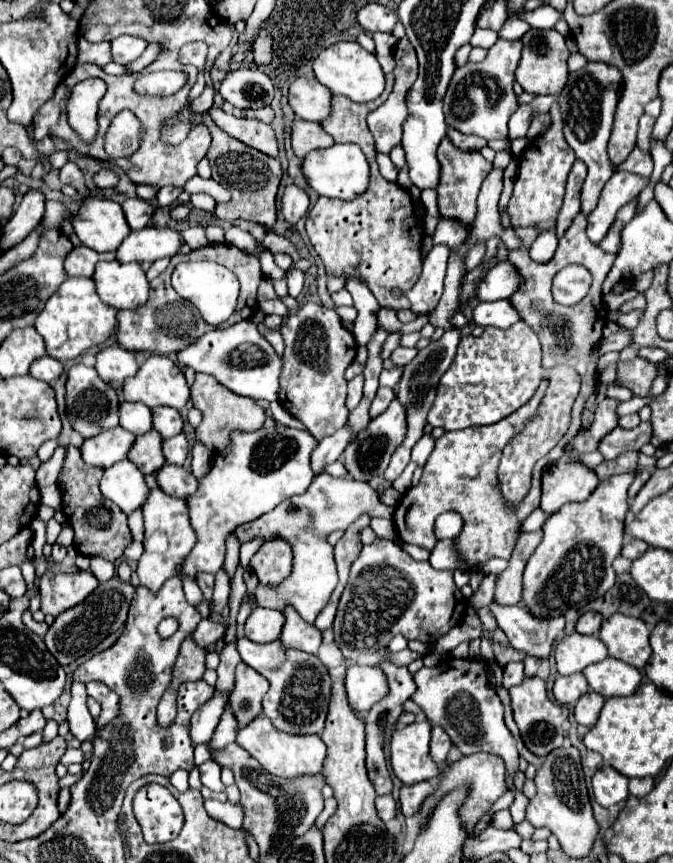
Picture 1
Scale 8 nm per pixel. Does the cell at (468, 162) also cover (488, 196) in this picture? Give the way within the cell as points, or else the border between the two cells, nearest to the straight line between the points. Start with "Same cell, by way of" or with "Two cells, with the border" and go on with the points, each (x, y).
Two cells, with the border (470, 236), (477, 218), (479, 191), (492, 166)

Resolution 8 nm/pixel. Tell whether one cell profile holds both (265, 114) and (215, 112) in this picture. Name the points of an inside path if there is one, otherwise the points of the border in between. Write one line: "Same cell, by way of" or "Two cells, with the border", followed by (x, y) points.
Two cells, with the border (237, 117), (257, 118), (259, 119), (259, 121), (264, 121), (265, 123), (271, 124)

